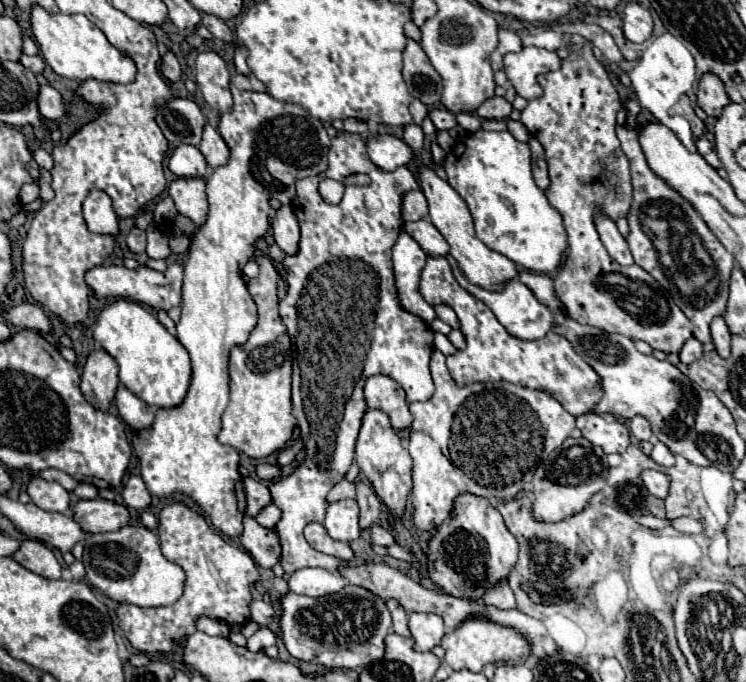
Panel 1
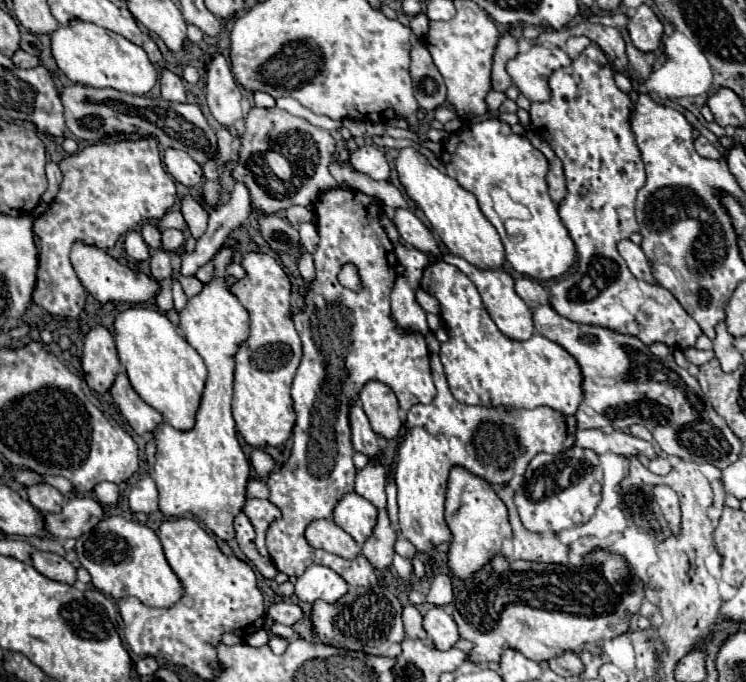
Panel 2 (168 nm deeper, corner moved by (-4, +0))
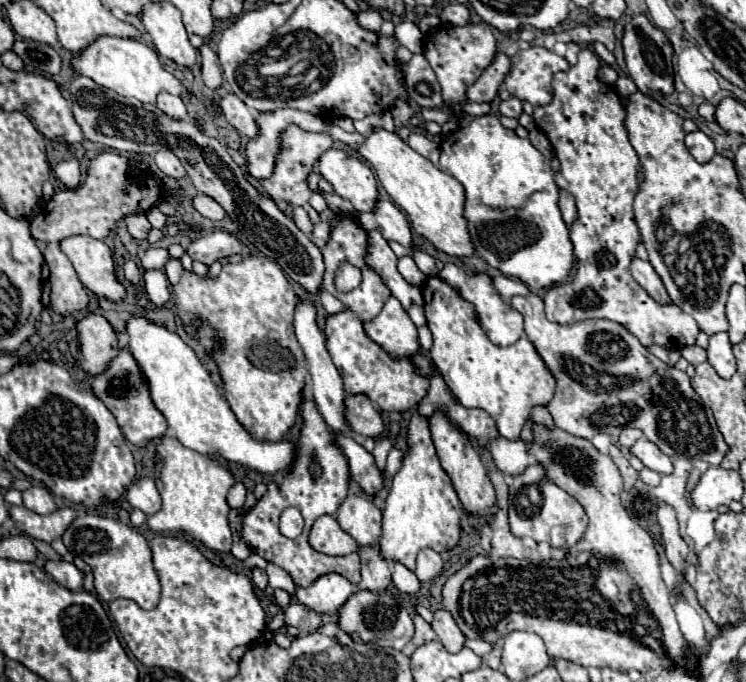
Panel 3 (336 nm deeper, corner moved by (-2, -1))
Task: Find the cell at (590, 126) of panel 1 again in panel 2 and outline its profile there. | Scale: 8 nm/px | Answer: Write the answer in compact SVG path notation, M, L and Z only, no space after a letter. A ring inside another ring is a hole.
M596 44L584 48L584 52L576 60L572 60L568 68L554 70L548 82L552 98L548 102L534 102L530 108L530 118L538 134L550 144L550 148L564 164L568 196L558 206L558 214L578 252L578 268L574 270L574 274L566 274L548 288L550 306L560 316L572 322L604 326L622 334L632 334L640 338L646 346L654 342L662 342L670 348L680 350L694 346L698 334L702 332L696 320L678 304L678 300L666 288L634 278L616 248L620 240L626 240L630 238L630 234L638 232L634 202L638 190L642 188L642 184L646 184L646 172L642 168L642 158L638 156L638 146L634 144L634 132L630 132L630 96L614 84L612 64Z

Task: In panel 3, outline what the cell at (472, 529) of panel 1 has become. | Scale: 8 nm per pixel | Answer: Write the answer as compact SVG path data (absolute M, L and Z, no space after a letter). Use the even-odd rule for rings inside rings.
M436 411L432 417L430 417L430 431L432 431L432 441L436 445L436 451L438 451L438 457L440 457L440 463L442 463L442 469L448 473L448 477L452 479L452 485L454 485L454 491L462 503L462 507L470 513L470 515L482 515L486 519L494 517L498 507L496 507L496 493L494 493L494 487L488 479L488 473L486 473L486 467L478 455L478 451L472 447L470 439L460 431L456 429L446 417L444 413Z

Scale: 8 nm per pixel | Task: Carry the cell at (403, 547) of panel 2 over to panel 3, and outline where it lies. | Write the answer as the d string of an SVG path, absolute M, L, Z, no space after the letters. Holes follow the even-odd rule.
M422 549L416 557L414 573L420 581L434 579L438 573L442 573L442 557L432 549Z

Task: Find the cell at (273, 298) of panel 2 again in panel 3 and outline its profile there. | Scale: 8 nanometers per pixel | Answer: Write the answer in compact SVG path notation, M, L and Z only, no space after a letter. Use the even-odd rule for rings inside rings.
M246 257L240 263L228 263L222 267L218 279L202 279L196 273L184 271L180 283L174 287L174 299L180 309L186 331L194 337L220 337L224 339L222 351L214 353L214 361L220 369L224 383L224 397L234 411L238 423L258 441L276 443L294 425L300 405L300 391L306 385L308 369L306 357L294 335L294 309L296 293L284 277L280 265L268 257ZM200 317L202 325L192 327L192 319Z

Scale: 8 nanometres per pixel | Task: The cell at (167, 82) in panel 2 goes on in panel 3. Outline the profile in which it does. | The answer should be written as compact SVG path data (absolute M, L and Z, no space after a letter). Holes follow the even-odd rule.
M162 91L158 95L158 101L156 101L158 109L170 117L176 117L176 119L186 119L188 113L186 113L186 105L184 101L178 97L178 95L172 95L172 93L166 93Z

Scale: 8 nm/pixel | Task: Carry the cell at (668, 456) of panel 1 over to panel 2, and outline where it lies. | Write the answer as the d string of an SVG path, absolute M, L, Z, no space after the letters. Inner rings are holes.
M658 456L658 458L654 458L652 462L650 462L650 466L648 466L654 474L658 474L658 476L666 476L668 472L670 472L670 464L668 464L668 460L666 458L662 458L662 456Z

